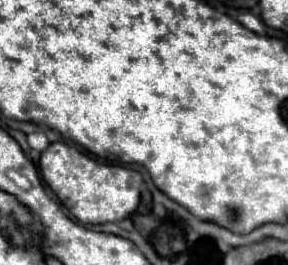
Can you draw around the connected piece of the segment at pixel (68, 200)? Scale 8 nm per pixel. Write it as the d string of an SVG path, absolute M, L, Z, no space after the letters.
M53 142L39 158L41 176L47 186L57 194L63 206L83 224L105 224L119 222L131 216L139 206L139 186L141 174L123 166L101 164L79 148L65 142Z

